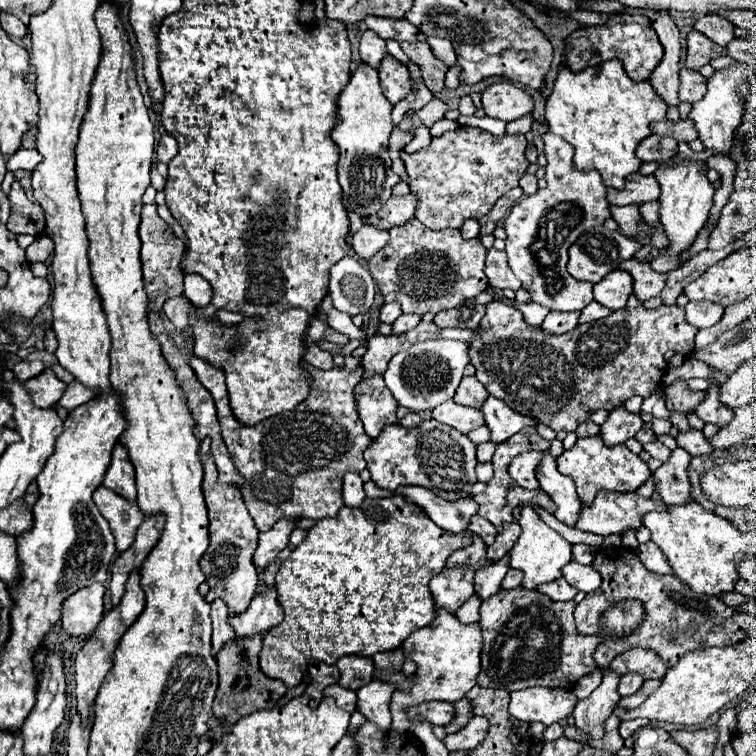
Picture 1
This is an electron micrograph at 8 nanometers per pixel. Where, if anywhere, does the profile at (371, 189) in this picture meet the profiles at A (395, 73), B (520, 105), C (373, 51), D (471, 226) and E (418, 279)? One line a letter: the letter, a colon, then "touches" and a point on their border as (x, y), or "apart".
A: touches (381, 89)
B: apart
C: touches (370, 65)
D: apart
E: apart

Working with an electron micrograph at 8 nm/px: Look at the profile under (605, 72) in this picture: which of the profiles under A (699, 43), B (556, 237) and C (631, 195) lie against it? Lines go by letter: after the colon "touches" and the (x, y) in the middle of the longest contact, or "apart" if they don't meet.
A: apart
B: touches (573, 156)
C: touches (624, 182)

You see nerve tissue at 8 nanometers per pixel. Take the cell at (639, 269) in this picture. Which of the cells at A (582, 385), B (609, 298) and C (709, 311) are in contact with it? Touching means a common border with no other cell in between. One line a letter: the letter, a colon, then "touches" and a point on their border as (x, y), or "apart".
A: touches (637, 298)
B: touches (631, 278)
C: apart

